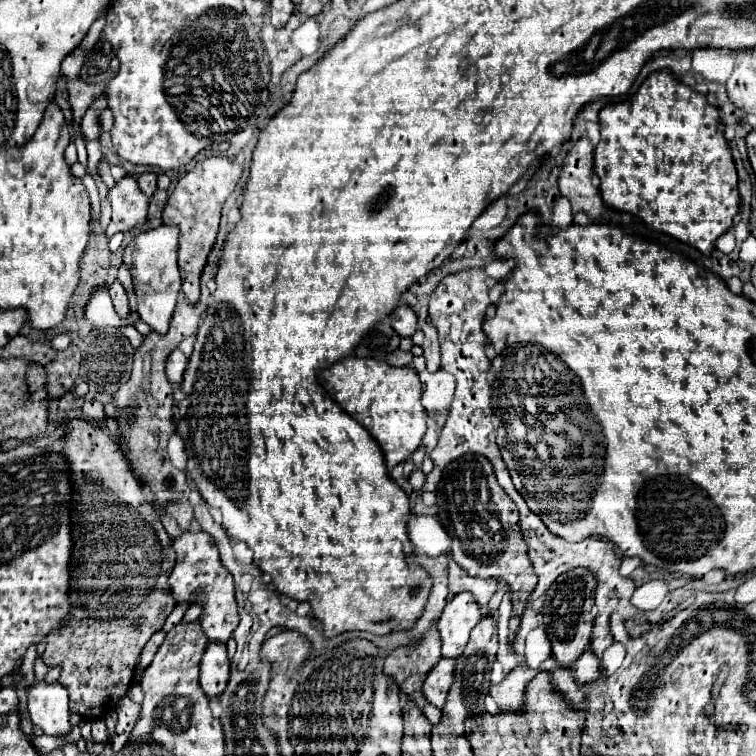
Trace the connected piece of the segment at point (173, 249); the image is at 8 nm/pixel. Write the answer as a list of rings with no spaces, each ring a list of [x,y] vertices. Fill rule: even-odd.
[[[160,225],[158,229],[136,235],[124,251],[124,263],[132,273],[134,291],[138,299],[138,315],[146,325],[150,325],[152,331],[160,335],[168,333],[170,319],[176,307],[176,297],[182,285],[176,255],[178,255],[178,229],[172,225]]]

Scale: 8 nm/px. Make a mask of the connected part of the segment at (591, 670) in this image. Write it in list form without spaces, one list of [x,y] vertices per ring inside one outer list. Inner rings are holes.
[[[586,651],[586,653],[578,659],[578,663],[574,665],[572,675],[574,675],[574,681],[576,681],[578,685],[594,683],[594,681],[600,677],[600,661],[594,657],[592,651]]]

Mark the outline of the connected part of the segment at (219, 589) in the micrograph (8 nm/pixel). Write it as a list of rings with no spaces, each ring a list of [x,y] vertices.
[[[186,531],[178,539],[174,539],[174,551],[176,551],[176,565],[168,579],[174,599],[178,603],[182,601],[200,603],[204,607],[204,613],[200,617],[204,633],[214,643],[226,643],[232,637],[232,631],[236,629],[238,609],[234,599],[234,579],[220,561],[216,541],[204,531],[198,533]]]

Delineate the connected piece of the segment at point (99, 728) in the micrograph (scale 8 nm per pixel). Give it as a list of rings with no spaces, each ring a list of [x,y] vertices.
[[[104,719],[92,721],[92,741],[94,743],[108,743],[108,729],[106,729]]]

